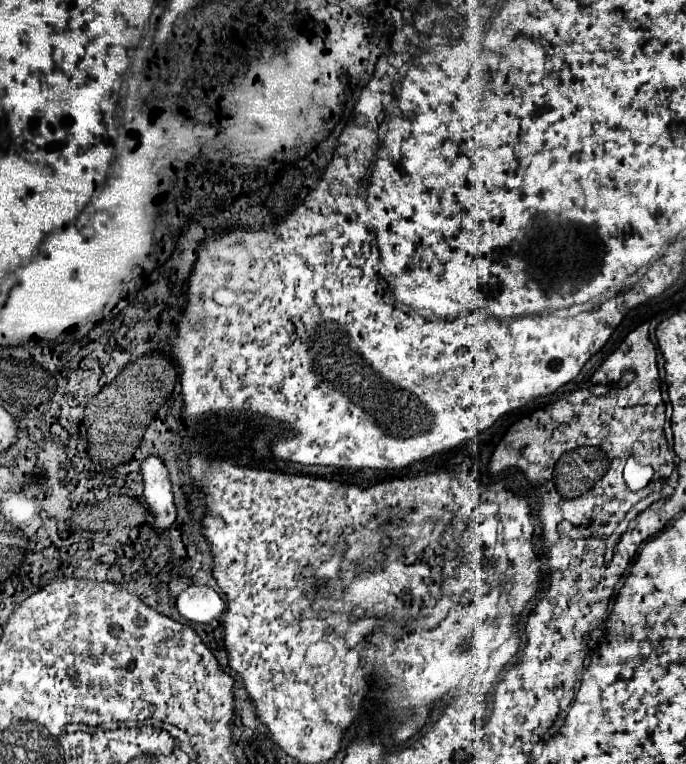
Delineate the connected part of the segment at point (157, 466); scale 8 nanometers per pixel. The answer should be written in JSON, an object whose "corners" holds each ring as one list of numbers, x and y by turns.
{"corners":[[150,454,142,460,142,474,144,474,144,496,146,506,154,512,156,532,166,532,176,518,172,482,168,476,168,468,164,460,156,454]]}

